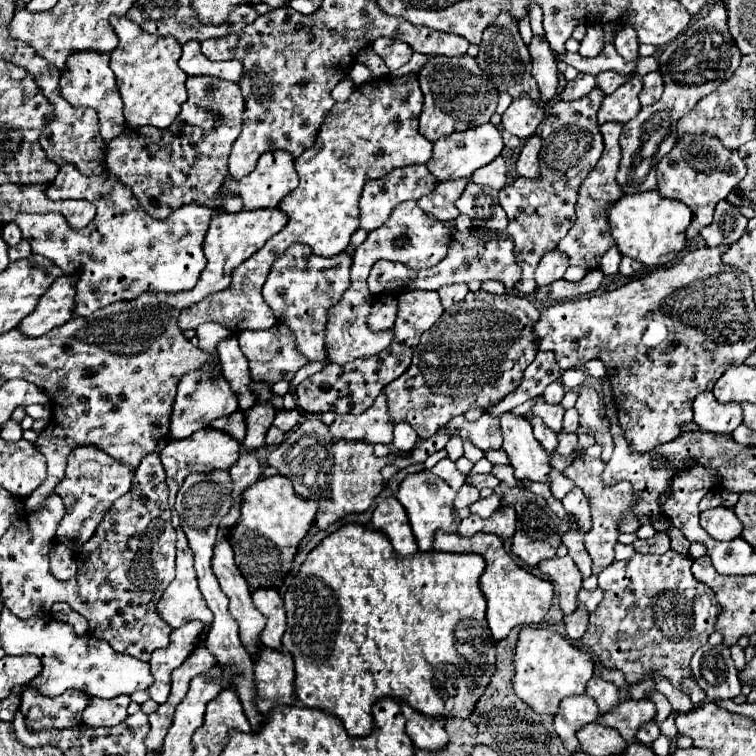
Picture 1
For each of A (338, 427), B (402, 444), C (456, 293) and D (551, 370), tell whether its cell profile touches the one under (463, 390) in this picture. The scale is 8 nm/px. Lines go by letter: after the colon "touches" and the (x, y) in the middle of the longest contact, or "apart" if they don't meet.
A: touches (387, 408)
B: touches (410, 425)
C: touches (457, 302)
D: touches (517, 385)

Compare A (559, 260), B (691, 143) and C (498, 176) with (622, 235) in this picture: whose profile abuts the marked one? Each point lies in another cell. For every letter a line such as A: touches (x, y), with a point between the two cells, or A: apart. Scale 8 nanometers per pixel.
A: apart
B: touches (682, 203)
C: apart

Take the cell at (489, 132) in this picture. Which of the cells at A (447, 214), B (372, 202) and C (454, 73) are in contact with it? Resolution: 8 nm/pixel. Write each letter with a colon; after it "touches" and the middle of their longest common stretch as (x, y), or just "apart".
A: touches (454, 179)
B: touches (431, 173)
C: touches (460, 132)

